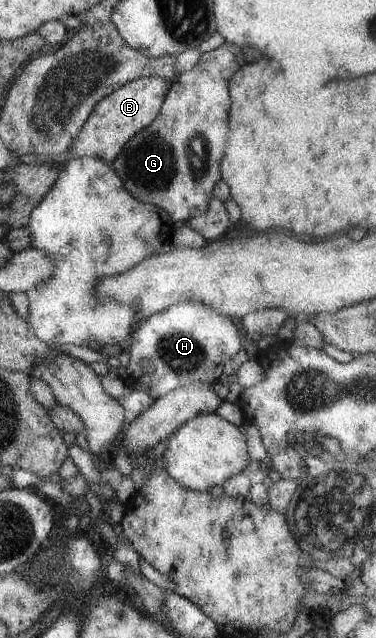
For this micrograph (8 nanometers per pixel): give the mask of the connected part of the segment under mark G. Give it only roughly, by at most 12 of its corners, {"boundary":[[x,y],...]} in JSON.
{"boundary":[[223,42],[175,76],[110,166],[127,193],[185,223],[219,181]]}

